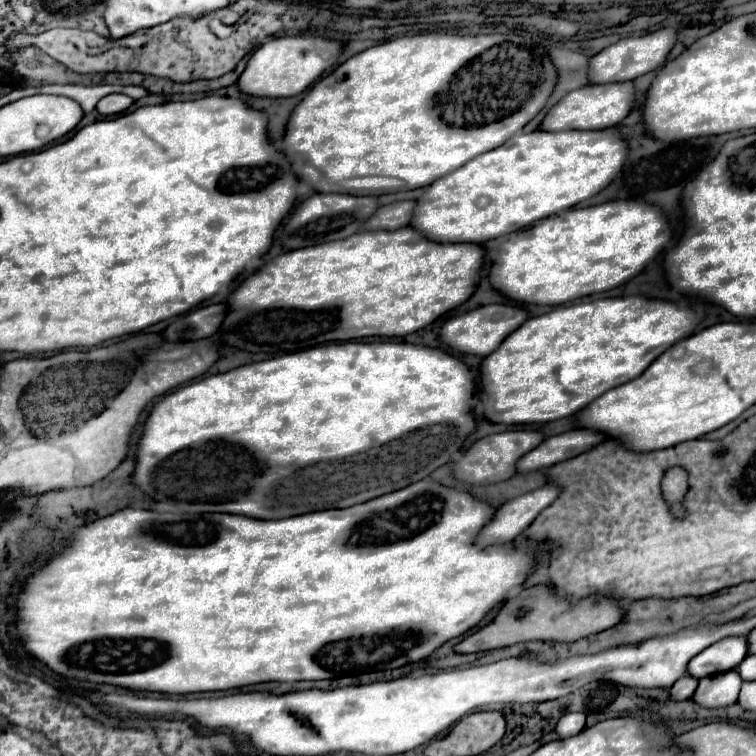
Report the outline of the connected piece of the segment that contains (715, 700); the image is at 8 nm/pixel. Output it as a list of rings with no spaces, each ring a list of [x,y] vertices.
[[[736,670],[706,676],[698,682],[698,688],[692,700],[704,708],[726,708],[738,700],[742,678]]]

